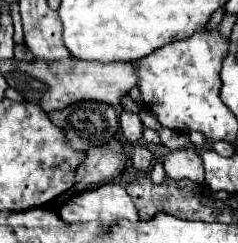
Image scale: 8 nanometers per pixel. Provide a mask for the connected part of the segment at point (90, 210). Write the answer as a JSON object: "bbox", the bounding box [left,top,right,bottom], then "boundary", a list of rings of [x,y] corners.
{"bbox":[57,183,139,225],"boundary":[[[115,183],[79,191],[75,197],[61,203],[57,213],[65,223],[101,221],[103,225],[111,225],[119,219],[139,221],[137,209],[127,191]]]}

